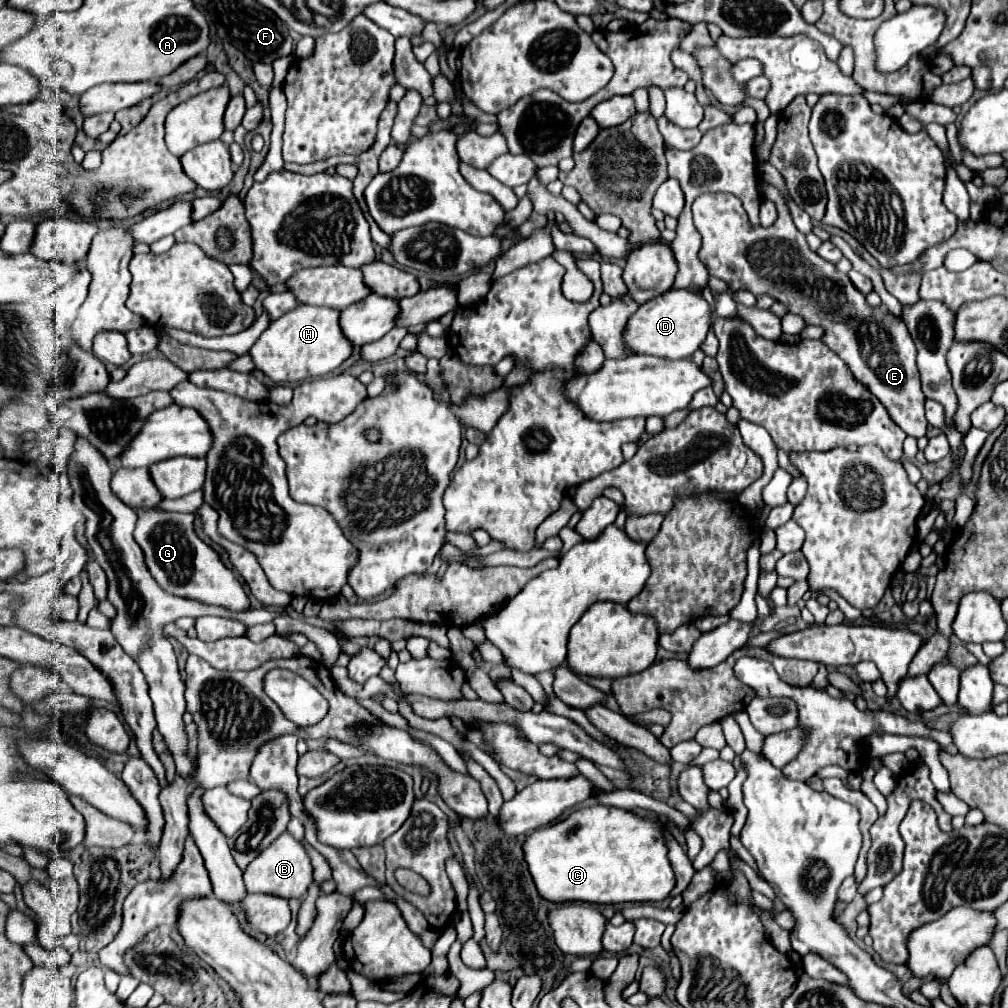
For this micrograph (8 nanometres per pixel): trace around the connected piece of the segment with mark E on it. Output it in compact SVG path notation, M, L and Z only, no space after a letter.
M702 194L692 204L694 212L694 224L698 232L702 234L702 248L698 252L698 258L708 268L710 276L716 276L724 280L730 290L750 290L754 296L768 294L780 304L788 308L792 314L802 314L806 318L806 324L814 324L824 328L824 336L820 338L846 362L854 378L858 378L888 410L890 418L908 434L914 438L922 438L926 434L926 416L924 416L924 394L920 390L920 376L916 368L916 346L910 338L910 332L906 330L906 324L892 316L884 304L870 306L860 290L850 282L850 278L836 270L834 264L818 256L810 250L806 236L794 226L788 210L784 206L778 206L778 220L770 228L752 226L748 222L748 216L742 208L742 202L734 198L732 194Z

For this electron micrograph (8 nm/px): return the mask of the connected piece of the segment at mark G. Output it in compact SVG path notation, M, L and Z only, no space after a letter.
M140 508L136 512L138 524L134 530L134 540L144 550L146 566L164 590L204 604L220 604L234 612L250 608L250 602L234 572L228 570L220 562L220 556L196 536L194 514L162 512L156 508Z

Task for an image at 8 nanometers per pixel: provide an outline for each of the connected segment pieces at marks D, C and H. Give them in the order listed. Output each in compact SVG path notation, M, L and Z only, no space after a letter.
M668 290L658 298L642 304L636 314L624 326L622 340L634 354L646 354L656 358L682 360L690 358L704 342L710 328L710 306L700 294L688 290Z
M590 806L574 810L562 822L538 828L524 842L524 858L538 886L538 894L548 902L592 902L592 904L622 904L622 902L662 902L674 888L674 872L666 858L666 846L656 822L638 818L628 810L610 806Z
M306 304L286 312L284 316L274 320L250 348L256 370L266 374L276 384L284 384L290 380L290 366L296 366L296 382L320 378L336 370L352 352L352 344L340 332L338 316L338 310Z

